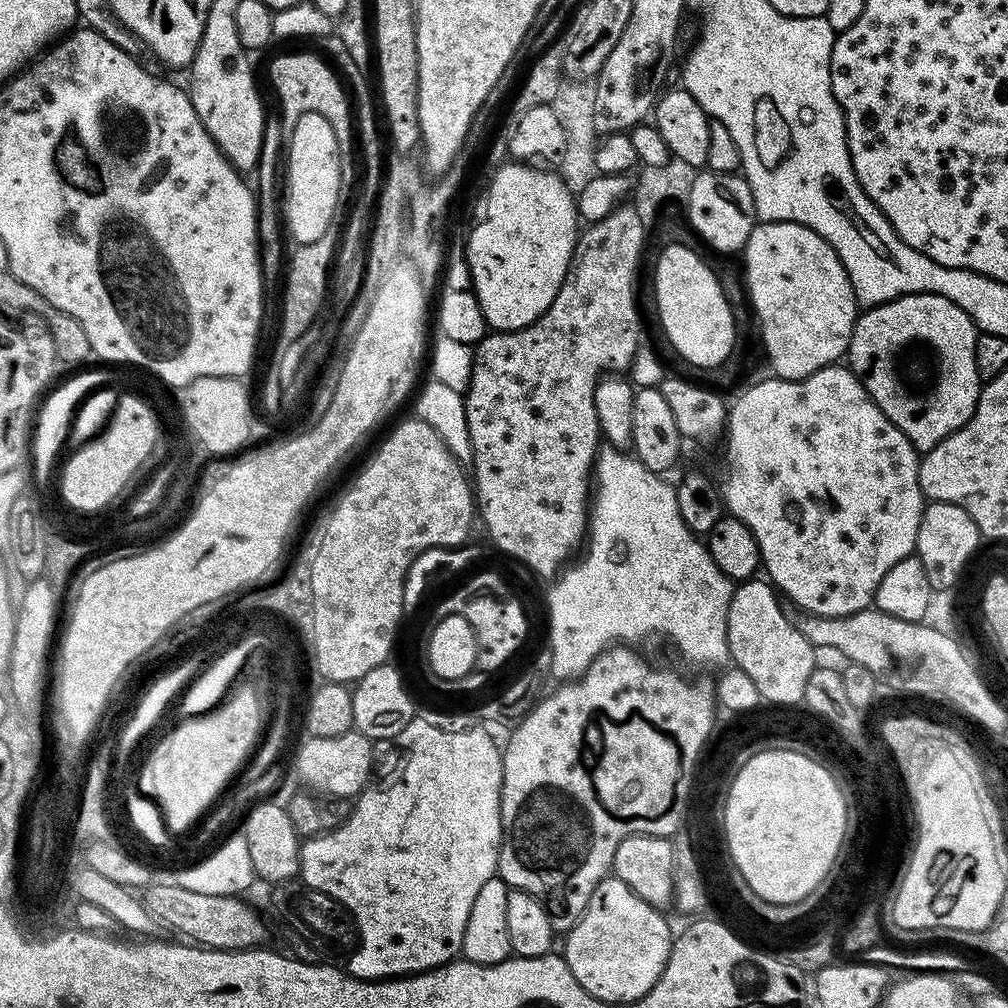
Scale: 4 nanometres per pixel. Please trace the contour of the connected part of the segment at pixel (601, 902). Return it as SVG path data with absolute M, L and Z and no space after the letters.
M615 874L609 875L590 894L590 902L580 916L572 931L567 933L562 949L565 962L570 966L574 978L585 988L591 996L605 1000L609 1006L616 1004L635 1005L658 982L664 972L668 955L672 952L674 932L668 929L668 920L665 913L652 904L647 904Z

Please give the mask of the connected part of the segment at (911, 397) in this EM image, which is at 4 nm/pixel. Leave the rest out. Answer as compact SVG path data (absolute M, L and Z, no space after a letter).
M929 292L899 296L857 315L846 360L882 414L923 454L974 414L982 387L974 366L977 335L976 323L950 298Z

